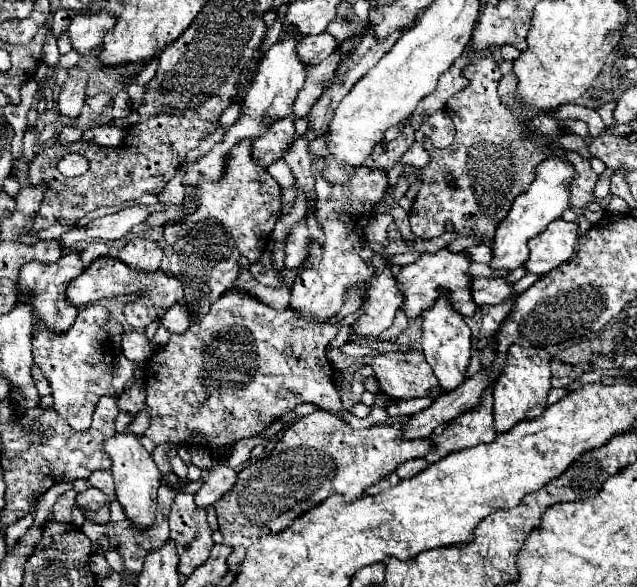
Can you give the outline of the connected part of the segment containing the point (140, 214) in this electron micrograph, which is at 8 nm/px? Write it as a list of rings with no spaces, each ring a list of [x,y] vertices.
[[[156,203],[156,205],[136,205],[136,207],[128,207],[122,209],[118,213],[106,215],[106,217],[96,217],[92,219],[86,227],[74,227],[68,233],[60,235],[56,241],[62,249],[70,249],[74,247],[74,243],[78,241],[92,241],[92,239],[102,239],[102,241],[116,241],[120,237],[124,237],[134,225],[144,223],[148,219],[150,213],[154,211],[162,211],[164,205]]]

